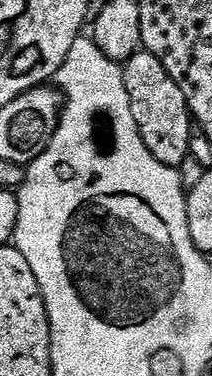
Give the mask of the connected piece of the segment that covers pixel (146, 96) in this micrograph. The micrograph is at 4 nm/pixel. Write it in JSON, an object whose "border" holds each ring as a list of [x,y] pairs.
{"border":[[[142,49],[136,51],[132,59],[126,60],[123,76],[125,89],[129,93],[129,109],[133,109],[133,121],[137,121],[137,133],[141,133],[145,149],[149,149],[149,153],[157,157],[161,165],[178,169],[190,156],[193,136],[193,120],[185,93],[181,93],[177,81],[165,73],[165,65],[161,65],[153,53]]]}

